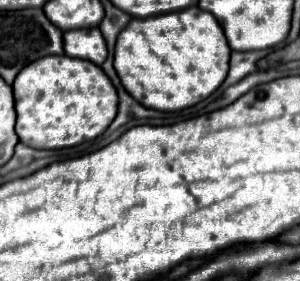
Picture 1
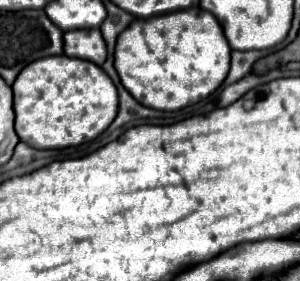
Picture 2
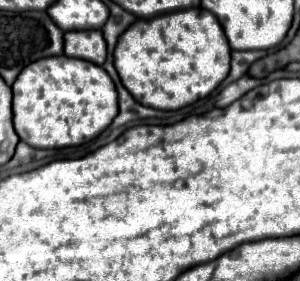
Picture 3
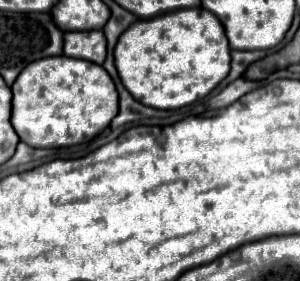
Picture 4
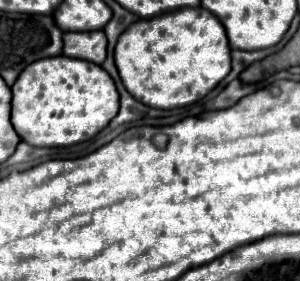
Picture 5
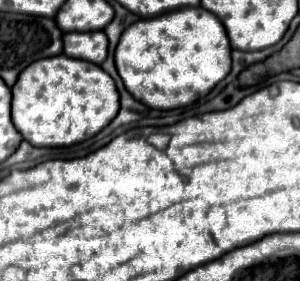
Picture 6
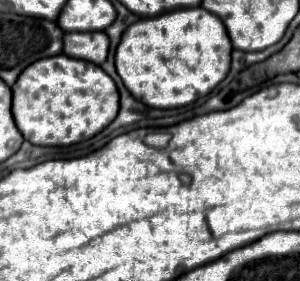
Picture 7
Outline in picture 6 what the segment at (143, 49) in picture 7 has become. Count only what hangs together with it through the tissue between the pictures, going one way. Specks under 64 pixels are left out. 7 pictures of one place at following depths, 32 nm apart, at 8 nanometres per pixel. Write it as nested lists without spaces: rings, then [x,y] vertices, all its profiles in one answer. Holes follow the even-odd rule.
[[[180,8],[150,20],[138,20],[132,24],[132,28],[124,30],[124,36],[120,36],[114,58],[118,74],[128,92],[132,92],[132,96],[136,96],[136,100],[142,104],[158,110],[182,108],[198,98],[204,98],[230,72],[230,44],[224,26],[204,8]]]

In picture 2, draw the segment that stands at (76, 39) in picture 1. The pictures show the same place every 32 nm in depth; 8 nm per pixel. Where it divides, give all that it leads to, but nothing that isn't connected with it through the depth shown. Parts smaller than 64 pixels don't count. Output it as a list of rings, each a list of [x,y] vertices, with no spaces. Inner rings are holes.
[[[98,28],[64,32],[64,52],[74,58],[90,60],[98,66],[106,60],[106,44]]]

